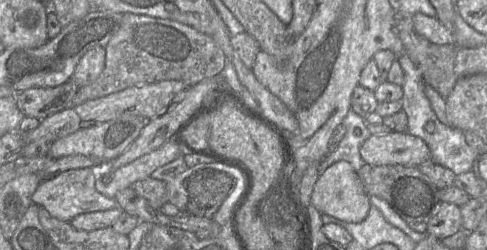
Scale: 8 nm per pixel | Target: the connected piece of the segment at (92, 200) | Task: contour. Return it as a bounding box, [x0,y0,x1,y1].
[32,167,118,222]

